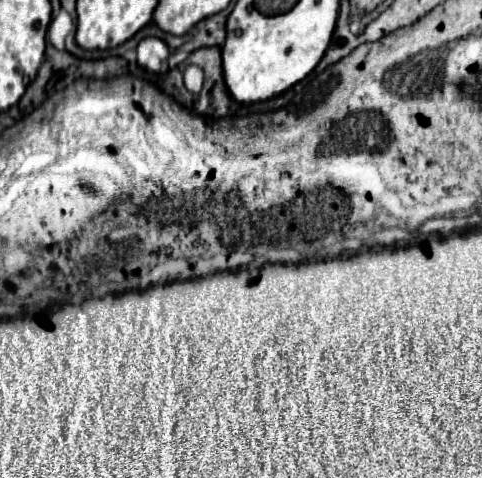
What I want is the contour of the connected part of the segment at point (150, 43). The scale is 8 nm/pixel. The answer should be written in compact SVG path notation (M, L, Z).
M145 38L137 46L137 64L153 74L165 74L169 70L167 58L169 48L159 38Z

